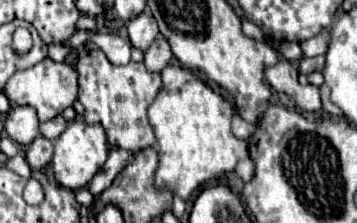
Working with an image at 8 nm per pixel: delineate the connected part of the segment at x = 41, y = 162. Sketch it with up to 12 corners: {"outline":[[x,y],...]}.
{"outline":[[38,135],[26,151],[32,169],[52,161],[54,143]]}

